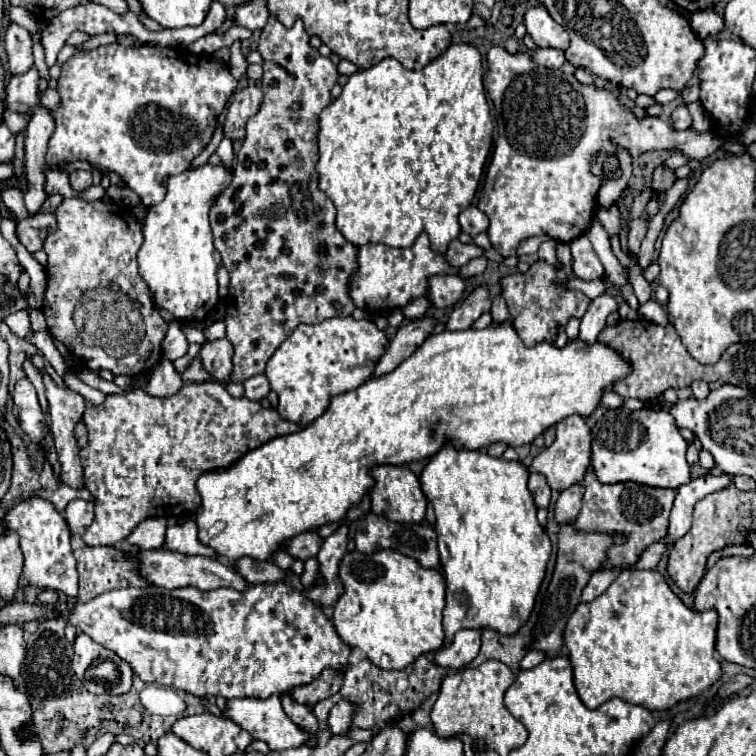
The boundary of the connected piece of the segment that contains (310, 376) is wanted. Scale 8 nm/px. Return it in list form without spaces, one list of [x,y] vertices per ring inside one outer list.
[[[348,315],[332,317],[316,325],[298,325],[294,333],[274,351],[264,371],[272,391],[278,393],[276,411],[290,423],[304,427],[310,425],[316,417],[320,417],[320,413],[324,413],[324,405],[328,405],[328,397],[332,397],[332,393],[346,393],[372,377],[386,347],[386,333],[370,319],[356,321]]]

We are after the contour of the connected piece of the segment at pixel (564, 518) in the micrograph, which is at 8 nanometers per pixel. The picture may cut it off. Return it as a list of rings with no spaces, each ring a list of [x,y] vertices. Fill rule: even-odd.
[[[574,483],[572,487],[568,487],[560,493],[560,499],[558,499],[556,511],[554,511],[554,517],[560,525],[576,521],[580,507],[582,507],[582,495],[584,495],[584,487],[580,483]]]

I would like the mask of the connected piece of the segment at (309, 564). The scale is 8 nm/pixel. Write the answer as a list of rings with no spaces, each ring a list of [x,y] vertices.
[[[310,557],[308,561],[306,561],[306,567],[304,567],[304,573],[302,573],[302,577],[300,577],[300,581],[302,581],[302,585],[304,587],[312,587],[316,581],[318,581],[318,563],[316,563],[316,559],[314,557]]]

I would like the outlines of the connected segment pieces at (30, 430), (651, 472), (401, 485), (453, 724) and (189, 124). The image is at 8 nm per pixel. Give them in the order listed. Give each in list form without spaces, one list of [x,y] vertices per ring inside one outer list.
[[[26,377],[20,379],[16,383],[12,397],[14,397],[14,417],[18,419],[20,427],[32,441],[42,443],[46,435],[46,417],[40,409],[34,385]]]
[[[620,407],[604,411],[592,421],[592,467],[600,483],[634,481],[650,487],[678,489],[690,481],[686,447],[674,417],[664,409],[630,411]]]
[[[376,465],[370,469],[370,477],[374,479],[374,487],[370,493],[372,513],[380,517],[388,517],[390,521],[398,523],[420,523],[426,515],[426,497],[420,489],[418,477],[404,465]]]
[[[494,659],[484,661],[480,667],[462,669],[446,675],[442,679],[438,699],[430,713],[436,735],[442,739],[448,739],[456,733],[468,733],[474,741],[474,751],[476,751],[478,739],[484,739],[486,745],[498,751],[500,755],[508,755],[512,749],[522,747],[528,739],[528,731],[504,707],[504,693],[514,683],[514,679],[516,679],[516,673],[508,665]]]
[[[112,43],[112,45],[106,45],[106,47],[98,47],[98,49],[92,49],[88,53],[82,53],[78,51],[74,57],[70,57],[64,65],[62,65],[62,73],[60,73],[60,79],[58,79],[58,93],[62,97],[62,103],[60,103],[60,109],[52,111],[52,115],[56,117],[56,131],[48,143],[48,153],[46,153],[46,161],[48,165],[64,165],[64,163],[72,163],[72,161],[78,161],[78,159],[86,159],[90,161],[96,169],[108,173],[108,171],[114,171],[118,173],[124,183],[136,191],[140,195],[140,201],[146,205],[146,207],[152,207],[156,203],[160,203],[164,199],[164,193],[166,193],[166,187],[164,187],[164,181],[176,173],[182,173],[184,169],[190,167],[192,159],[198,157],[202,153],[202,149],[210,143],[212,135],[214,135],[214,129],[216,129],[216,119],[218,115],[224,111],[230,95],[236,91],[236,85],[238,81],[230,75],[230,69],[228,65],[218,59],[216,55],[194,55],[186,49],[162,49],[162,47],[120,47],[118,43]]]

